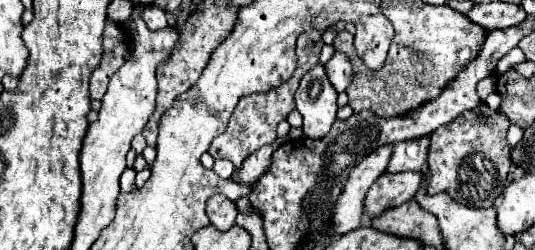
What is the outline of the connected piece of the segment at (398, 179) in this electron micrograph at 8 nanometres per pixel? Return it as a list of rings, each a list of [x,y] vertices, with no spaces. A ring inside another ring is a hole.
[[[402,172],[402,174],[384,174],[380,176],[364,198],[364,214],[368,218],[380,216],[388,208],[396,208],[416,194],[420,188],[420,172]]]

